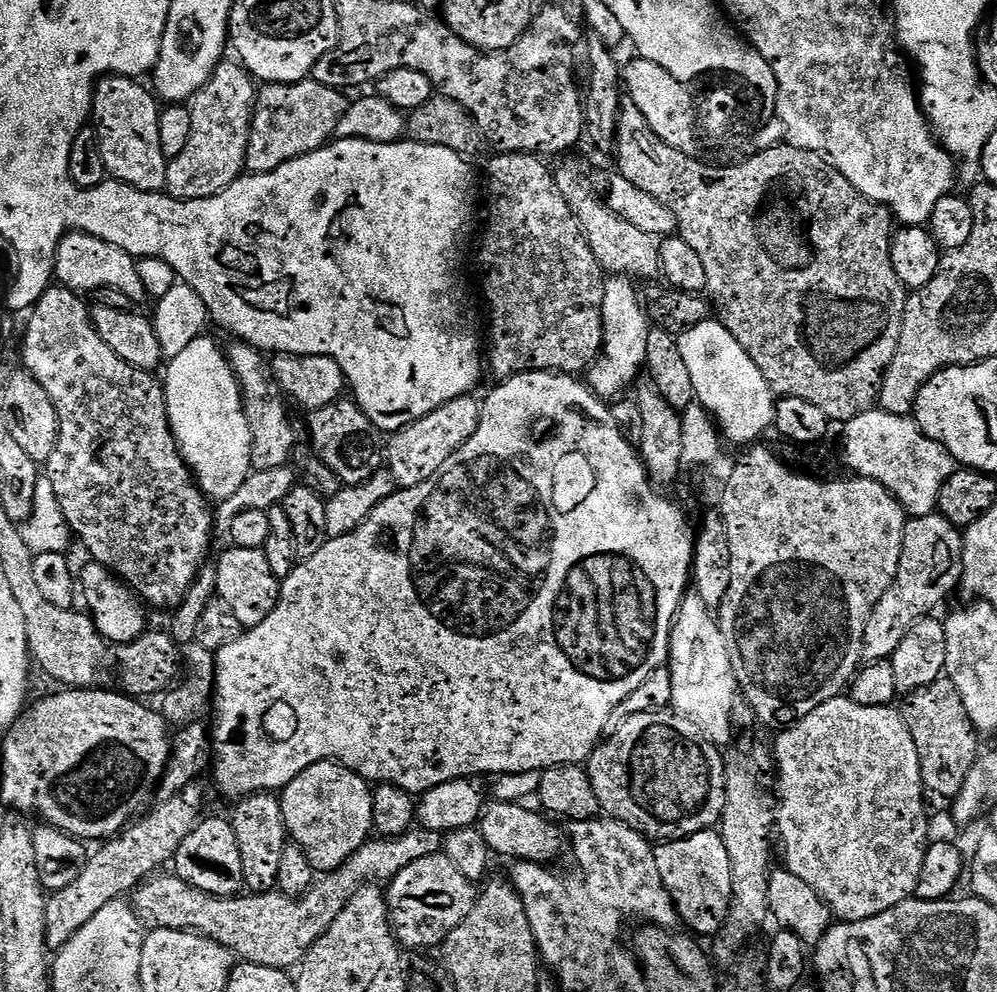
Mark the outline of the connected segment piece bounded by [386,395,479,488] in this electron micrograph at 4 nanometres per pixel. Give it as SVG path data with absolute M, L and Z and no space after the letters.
M471 395L452 399L389 437L386 464L400 488L413 488L432 477L450 454L456 453L473 436L479 424L479 411L472 399Z

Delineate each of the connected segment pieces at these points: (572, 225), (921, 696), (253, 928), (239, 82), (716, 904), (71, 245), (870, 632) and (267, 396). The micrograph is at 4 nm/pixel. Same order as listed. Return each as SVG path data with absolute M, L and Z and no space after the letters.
M531 151L501 152L494 155L488 164L488 221L484 224L484 233L480 236L480 276L484 279L484 300L488 303L488 316L492 319L492 337L486 340L486 364L492 367L492 372L501 381L516 376L519 372L562 372L565 374L580 374L585 371L600 355L604 344L604 327L602 326L602 304L604 302L604 282L606 273L600 267L598 258L588 245L584 229L580 227L578 218L572 212L560 195L556 185L553 169L547 168L539 155Z
M947 678L935 680L930 686L922 686L907 693L905 700L908 701L902 704L902 711L910 734L918 746L924 799L929 809L937 808L947 813L962 790L962 782L966 782L966 774L970 774L976 765L981 751L981 737L970 722L970 714L966 714L966 706L958 690Z
M416 826L395 838L369 838L346 863L332 872L323 873L297 896L273 890L225 898L198 890L175 874L153 874L132 889L130 903L145 929L173 928L198 932L224 945L241 961L292 970L303 961L314 942L330 930L348 899L359 888L365 887L366 882L391 882L403 868L418 862L418 858L437 855L441 844L439 835Z
M222 62L190 101L190 139L182 154L171 157L166 170L166 191L179 200L210 198L245 171L252 107L256 105L257 85L247 68L239 62Z
M716 830L699 832L681 840L657 843L654 851L658 874L672 896L677 913L693 928L693 933L715 937L728 920L728 907L732 901L730 854L723 835Z
M69 232L62 238L56 251L54 276L65 289L77 294L89 294L99 288L113 288L136 304L144 300L146 280L140 274L137 261L126 250L86 232Z
M939 514L909 519L904 526L898 574L866 622L863 659L891 660L909 630L919 620L931 617L935 613L932 611L955 590L956 583L961 583L963 563L964 537L957 525Z
M235 341L233 345L228 350L229 364L240 384L241 396L244 399L244 412L249 416L251 469L253 471L268 470L275 466L286 466L293 457L298 441L296 441L294 428L286 410L287 403L283 392L276 386L271 365L259 349L243 341Z

